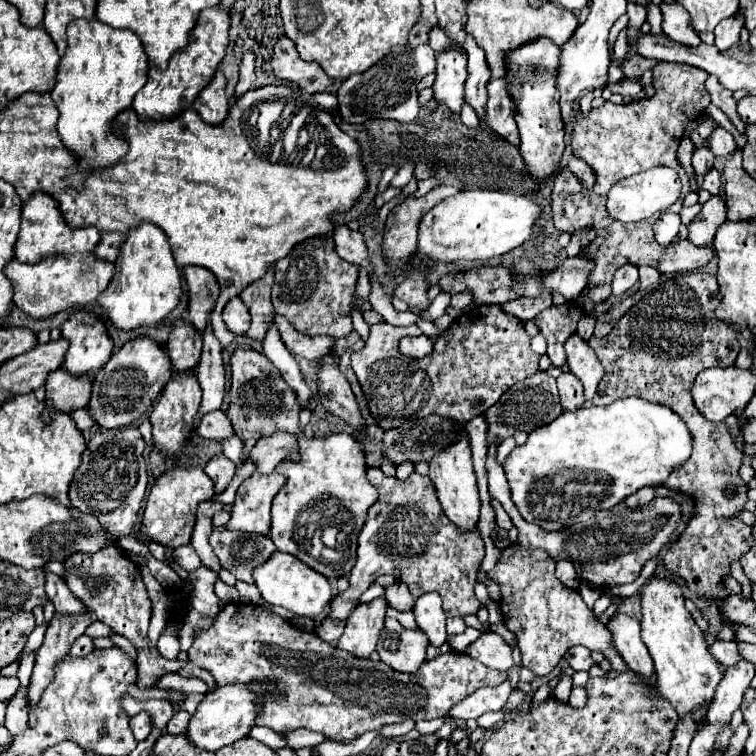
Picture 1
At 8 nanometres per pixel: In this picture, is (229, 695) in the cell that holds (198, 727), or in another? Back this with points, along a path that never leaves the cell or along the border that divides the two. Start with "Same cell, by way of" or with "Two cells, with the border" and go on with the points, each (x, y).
Same cell, by way of (217, 711)

